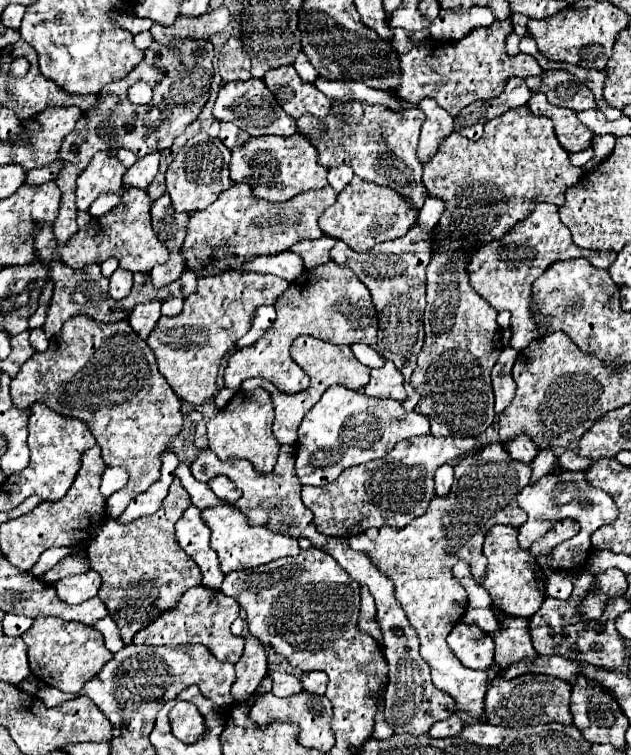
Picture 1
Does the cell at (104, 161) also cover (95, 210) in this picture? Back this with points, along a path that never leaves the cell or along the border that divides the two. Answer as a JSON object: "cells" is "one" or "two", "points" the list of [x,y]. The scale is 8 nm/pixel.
{"cells":"two","points":[[89,210],[90,206],[94,203],[94,200],[96,200],[96,198],[99,198],[102,194],[123,191]]}

